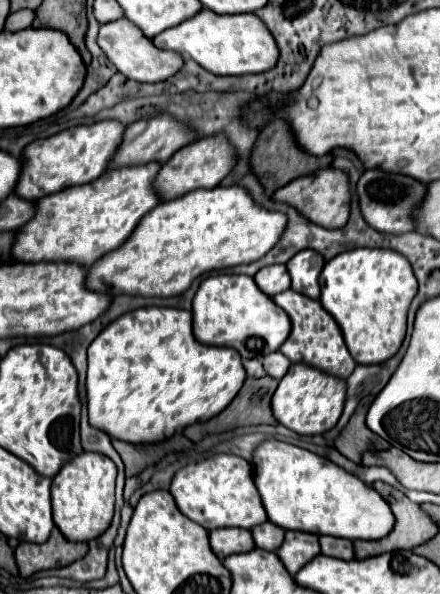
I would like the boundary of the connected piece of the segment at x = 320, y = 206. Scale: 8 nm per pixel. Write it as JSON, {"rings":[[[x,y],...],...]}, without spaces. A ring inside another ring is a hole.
{"rings":[[[330,166],[326,170],[318,170],[318,174],[296,178],[294,182],[276,190],[274,200],[282,200],[282,202],[296,206],[308,220],[316,222],[318,226],[342,228],[348,222],[348,216],[350,216],[350,200],[352,200],[350,176],[344,170]]]}

